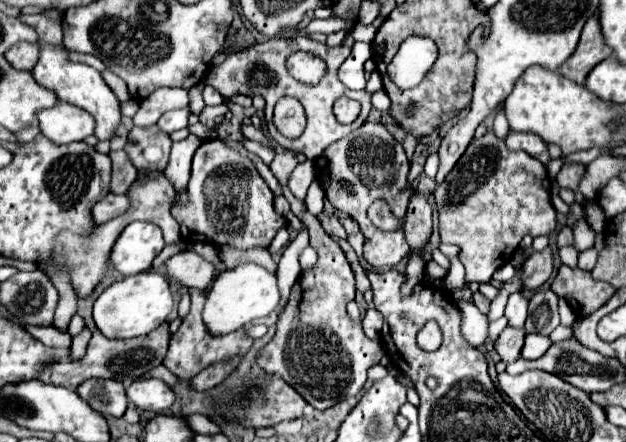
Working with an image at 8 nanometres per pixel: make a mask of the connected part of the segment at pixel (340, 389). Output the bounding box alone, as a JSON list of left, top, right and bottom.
[255,150,387,410]

